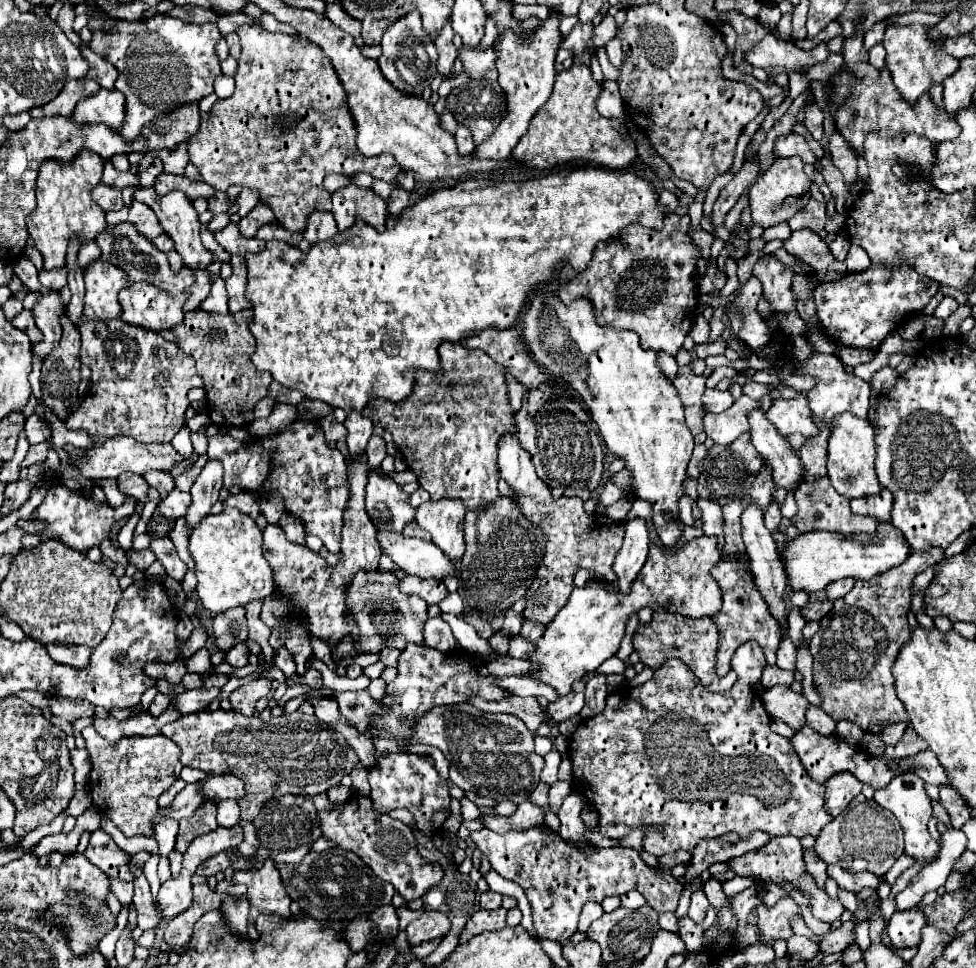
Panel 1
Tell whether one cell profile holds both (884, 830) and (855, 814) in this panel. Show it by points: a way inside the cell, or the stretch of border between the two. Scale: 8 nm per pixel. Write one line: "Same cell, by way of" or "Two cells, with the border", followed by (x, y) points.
Same cell, by way of (881, 831)

